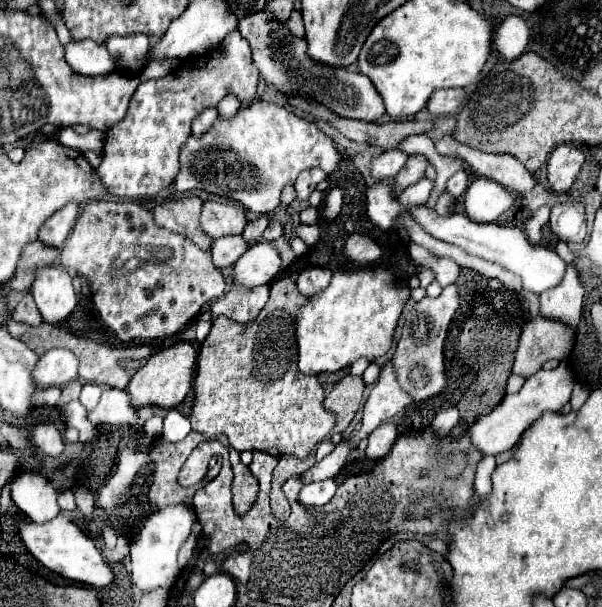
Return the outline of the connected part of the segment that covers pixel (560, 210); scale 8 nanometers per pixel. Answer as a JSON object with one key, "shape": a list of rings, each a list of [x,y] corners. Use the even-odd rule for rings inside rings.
{"shape":[[[579,202],[557,204],[551,208],[549,226],[559,240],[565,242],[583,242],[585,230],[585,208]]]}

